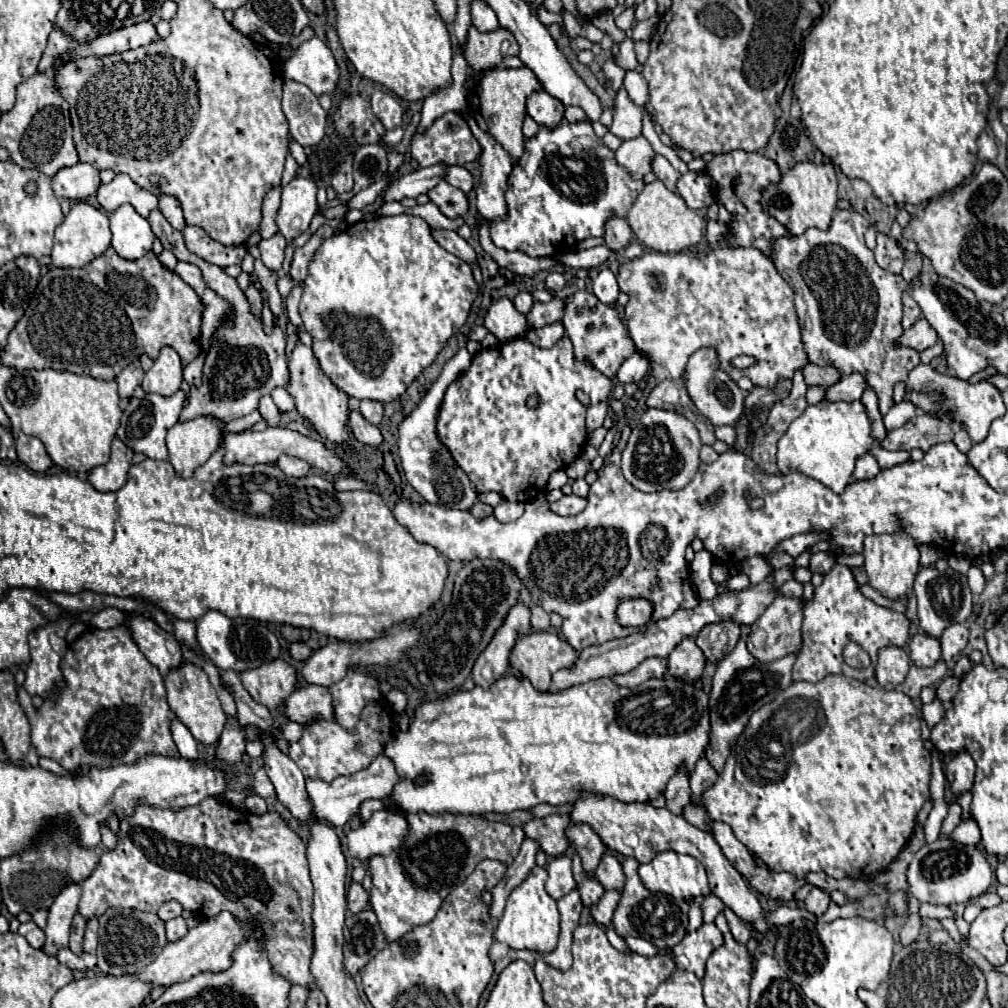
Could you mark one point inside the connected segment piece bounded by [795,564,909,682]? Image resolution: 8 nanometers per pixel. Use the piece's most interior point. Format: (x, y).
(838, 613)

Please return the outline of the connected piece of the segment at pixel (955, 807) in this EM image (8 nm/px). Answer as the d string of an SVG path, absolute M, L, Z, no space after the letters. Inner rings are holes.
M951 802L949 804L949 816L943 822L943 832L949 834L959 822L961 822L961 806L957 802Z

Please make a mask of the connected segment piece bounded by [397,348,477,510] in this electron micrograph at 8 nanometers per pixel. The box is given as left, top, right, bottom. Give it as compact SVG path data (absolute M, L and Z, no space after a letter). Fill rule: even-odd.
M459 348L459 352L445 362L439 378L435 380L435 384L427 390L427 394L421 398L419 406L405 416L399 426L397 426L397 446L399 446L399 458L401 458L401 466L405 470L405 478L407 482L431 504L441 504L447 508L457 508L457 510L469 510L475 502L477 502L477 492L471 488L471 482L467 478L467 474L457 466L457 462L453 460L451 452L445 448L445 444L439 440L437 434L437 418L439 418L439 410L443 404L443 396L449 388L449 384L453 380L457 380L457 376L461 376L471 364L471 354L467 352L467 348Z

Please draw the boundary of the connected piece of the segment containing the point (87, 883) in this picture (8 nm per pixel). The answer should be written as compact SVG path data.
M215 798L203 800L201 804L193 806L193 808L183 808L181 812L169 812L169 810L161 810L161 808L149 808L149 806L141 806L137 808L137 812L129 818L129 820L121 820L121 830L117 834L117 848L113 852L105 852L97 864L97 868L91 872L89 878L85 878L81 882L83 886L83 894L81 894L81 902L79 902L79 912L85 918L93 918L93 916L101 916L107 908L133 908L133 910L145 910L145 912L157 912L161 908L163 902L169 900L177 900L183 910L189 910L191 914L195 914L197 918L207 918L207 916L217 916L221 910L229 910L239 922L251 922L253 928L259 928L265 932L263 936L263 948L267 950L269 962L273 966L273 972L287 978L291 984L299 984L305 988L313 988L315 986L315 978L309 970L311 964L311 956L313 956L313 884L309 880L309 870L307 870L307 860L305 860L305 842L289 828L289 824L277 814L277 812L265 812L265 814L253 814L247 810L239 810L227 802L219 802Z

